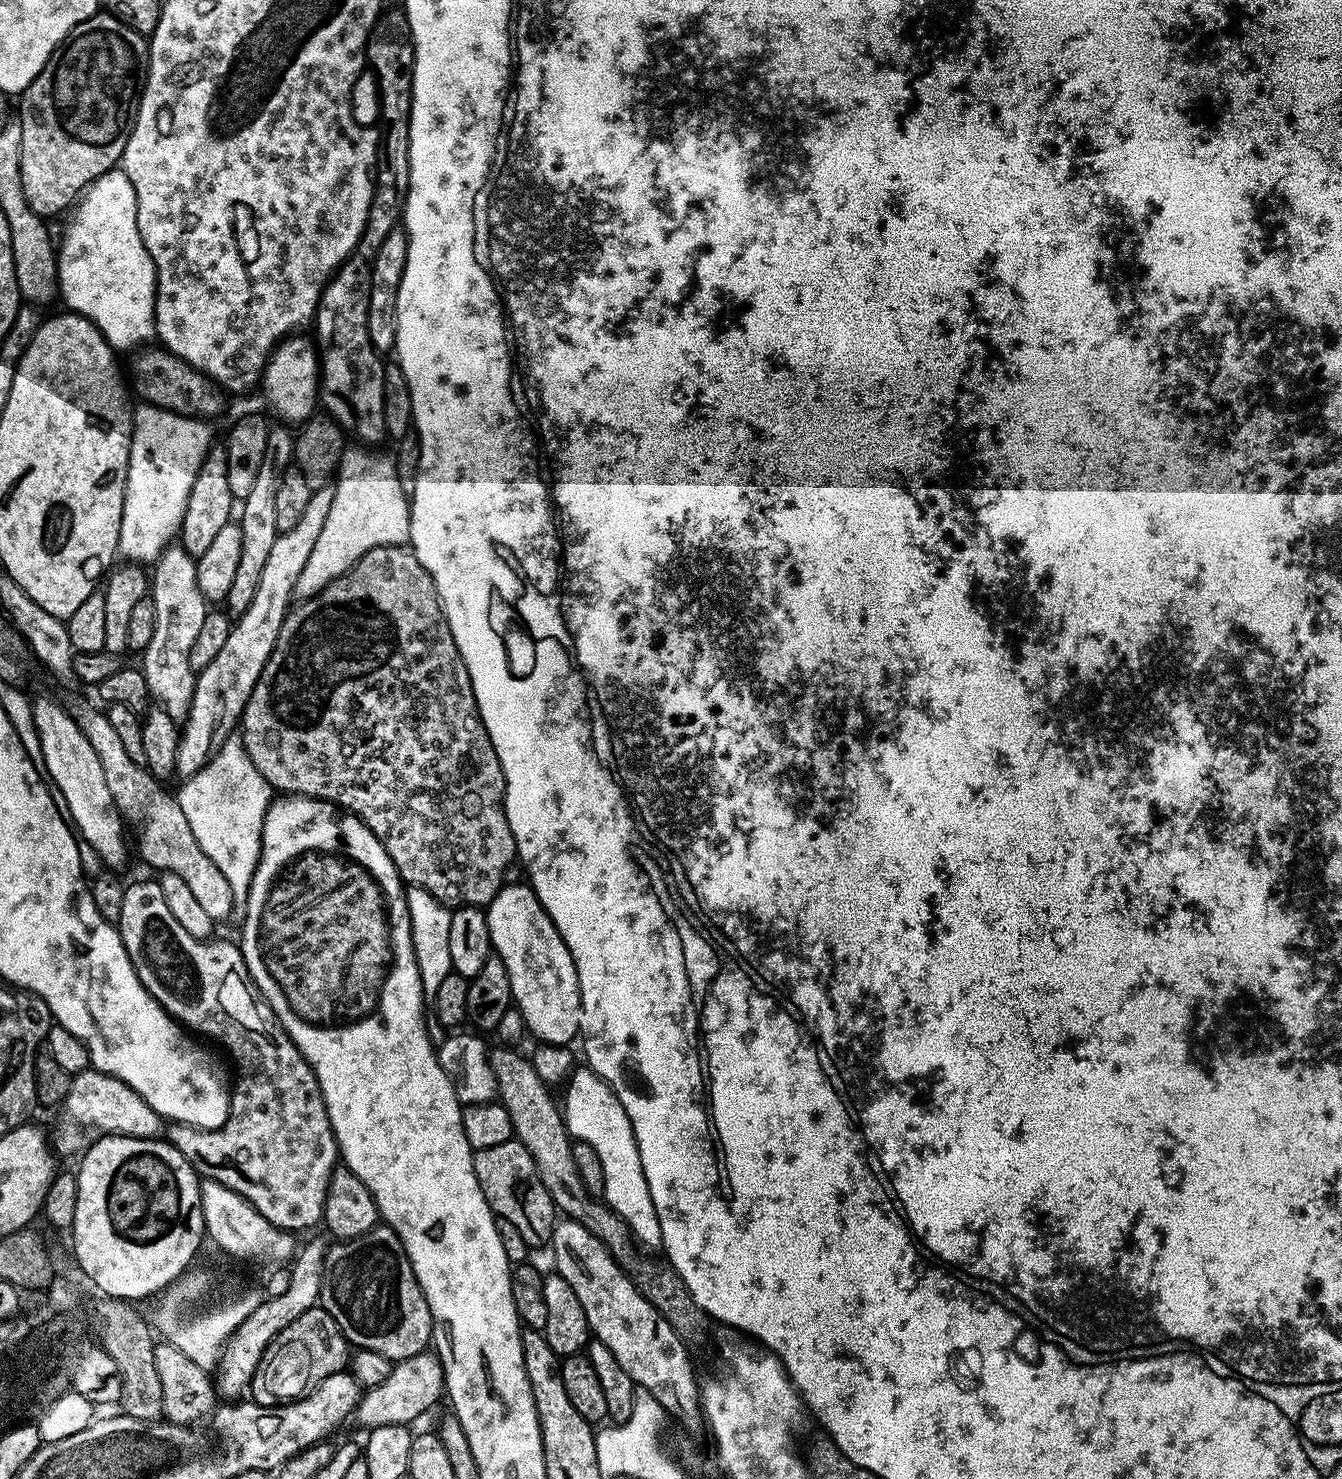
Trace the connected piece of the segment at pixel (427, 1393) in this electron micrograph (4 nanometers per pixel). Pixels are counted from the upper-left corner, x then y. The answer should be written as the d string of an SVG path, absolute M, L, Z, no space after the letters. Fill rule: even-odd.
M425 1350L405 1360L395 1361L390 1378L376 1388L367 1389L356 1403L354 1420L371 1430L378 1426L409 1425L428 1411L445 1393L444 1368L435 1351Z

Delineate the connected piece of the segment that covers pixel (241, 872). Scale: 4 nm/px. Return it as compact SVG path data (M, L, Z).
M233 734L226 738L226 742L209 760L208 765L198 770L193 776L183 781L180 792L175 793L176 801L182 806L182 814L186 814L186 822L190 822L190 830L194 830L194 838L198 838L198 846L222 870L226 882L232 887L233 897L243 898L248 895L248 887L260 857L260 835L264 825L264 815L268 805L274 799L274 790L258 774L254 762L250 762L250 754L246 754L243 739Z

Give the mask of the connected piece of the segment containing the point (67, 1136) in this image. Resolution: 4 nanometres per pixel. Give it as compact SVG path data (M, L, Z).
M91 1066L72 1078L70 1090L58 1105L56 1114L56 1125L52 1132L50 1128L50 1143L55 1155L60 1158L79 1157L103 1136L133 1136L154 1140L166 1128L165 1121L133 1088L126 1086L126 1082L105 1072L97 1072Z

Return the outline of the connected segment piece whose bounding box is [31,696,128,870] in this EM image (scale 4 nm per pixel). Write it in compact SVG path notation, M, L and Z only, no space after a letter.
M48 696L35 697L32 703L34 726L38 730L38 742L42 746L43 771L51 787L66 798L66 810L70 810L70 823L79 839L94 846L101 865L108 870L120 870L128 860L128 846L124 842L125 821L110 798L102 762L86 739L71 713Z

